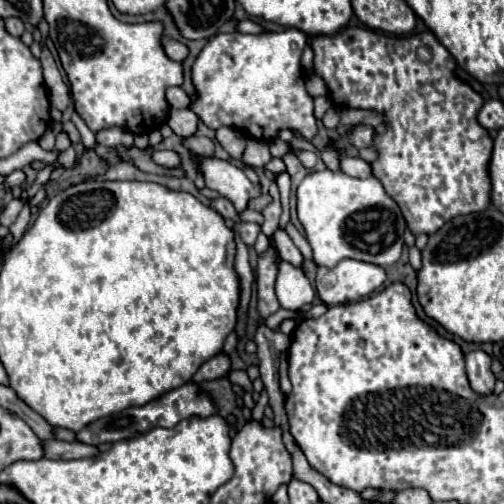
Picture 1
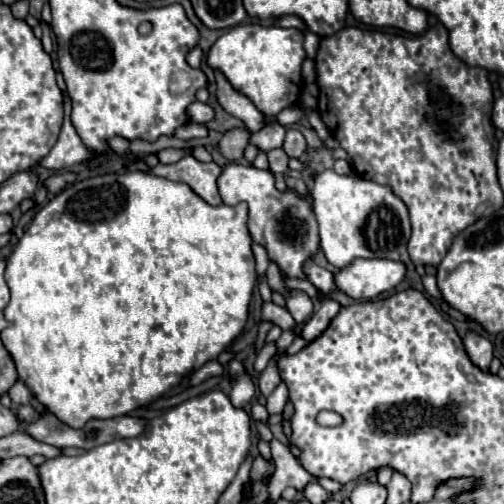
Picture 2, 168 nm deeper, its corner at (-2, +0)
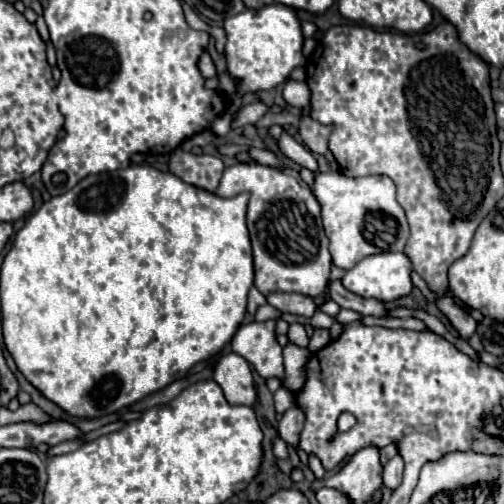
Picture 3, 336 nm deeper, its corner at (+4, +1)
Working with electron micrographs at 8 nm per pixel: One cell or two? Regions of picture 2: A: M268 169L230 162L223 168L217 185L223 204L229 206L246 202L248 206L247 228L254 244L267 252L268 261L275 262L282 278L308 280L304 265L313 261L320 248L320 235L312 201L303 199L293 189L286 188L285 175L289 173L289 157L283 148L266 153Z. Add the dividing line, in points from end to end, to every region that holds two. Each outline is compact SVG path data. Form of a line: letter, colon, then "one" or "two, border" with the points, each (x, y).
A: two, border (268, 169), (274, 177), (275, 185), (281, 190), (285, 188)

